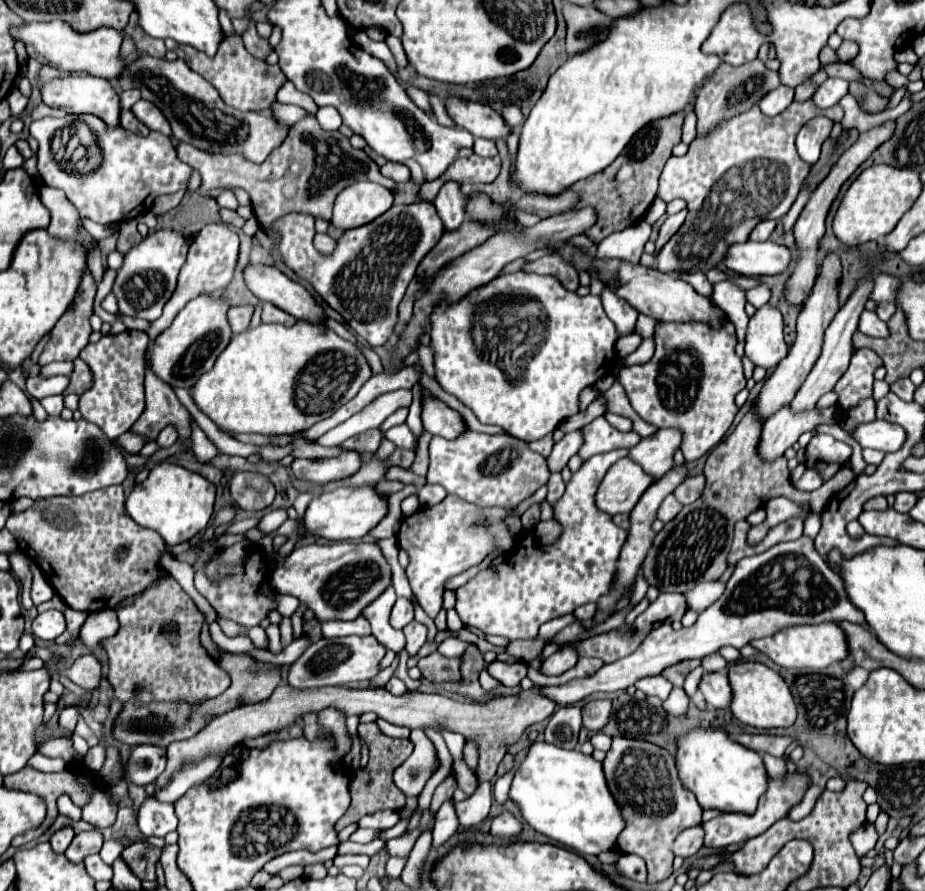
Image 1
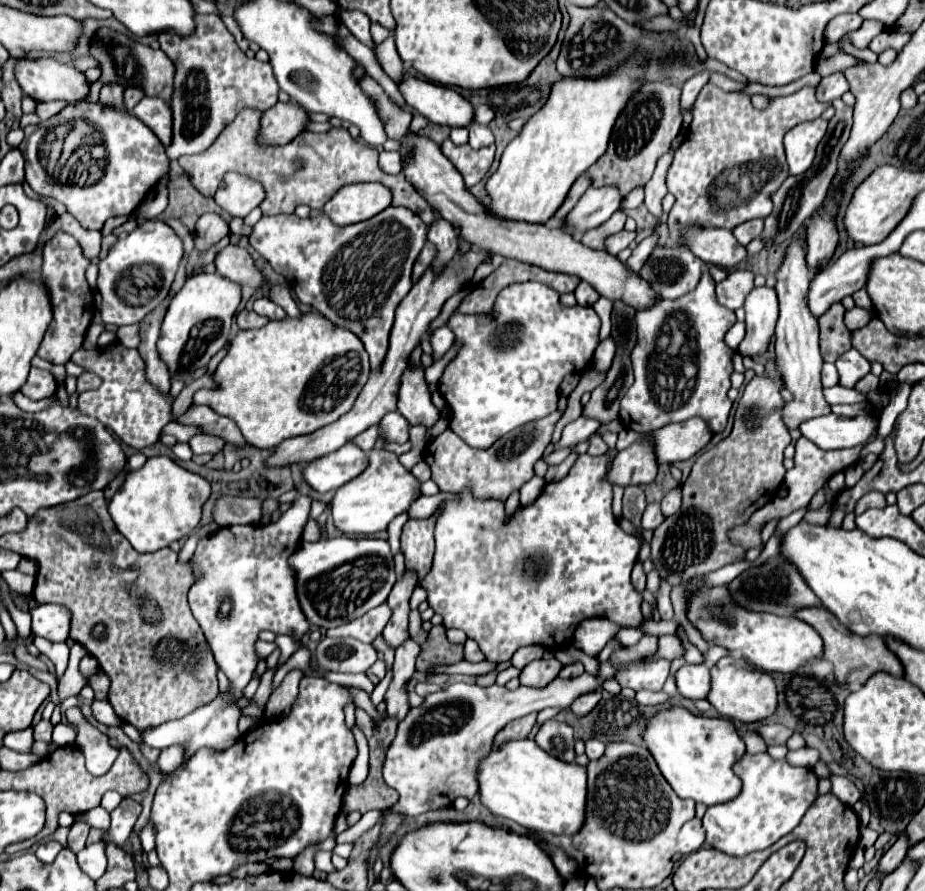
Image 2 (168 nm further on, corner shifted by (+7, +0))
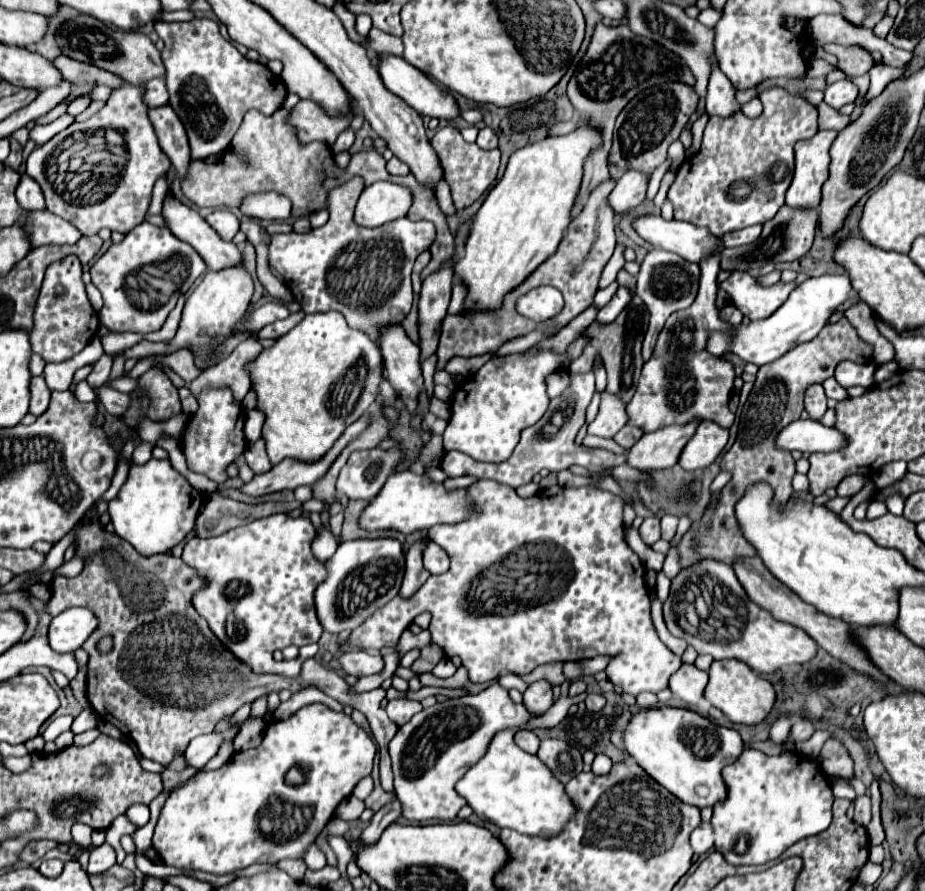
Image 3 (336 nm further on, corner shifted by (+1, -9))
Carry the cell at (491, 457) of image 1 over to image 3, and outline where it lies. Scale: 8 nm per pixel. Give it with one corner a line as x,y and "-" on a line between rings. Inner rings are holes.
593,372
589,374
571,374
571,386
569,390
565,390
565,394
561,394
561,398
553,398
549,410
545,412
545,416
525,428
521,432
521,440
515,446
511,458
507,458
501,464
485,464
485,462
477,462
473,458
469,458
467,454
461,454
457,450
445,452
443,460
441,460
441,468
449,478
457,478
457,476
475,476
475,478
491,478
499,484
511,486
511,488
519,488
521,484
529,484
533,480
535,474
539,474
539,470
547,468
547,470
565,470
571,464
579,464
591,472
601,472
607,466
619,466
625,462
625,456
617,456
609,450
603,448
583,448
583,446
575,446
573,440
579,432
579,428
585,422
585,410
591,402
591,396
595,392
595,376

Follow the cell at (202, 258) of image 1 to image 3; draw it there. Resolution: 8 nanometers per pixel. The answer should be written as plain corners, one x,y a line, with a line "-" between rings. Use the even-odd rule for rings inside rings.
215,210
215,212
211,212
205,220
207,220
209,226
211,226
223,240
227,240
227,242
239,232
239,220
237,220
237,216
235,216
233,212
229,212
229,210

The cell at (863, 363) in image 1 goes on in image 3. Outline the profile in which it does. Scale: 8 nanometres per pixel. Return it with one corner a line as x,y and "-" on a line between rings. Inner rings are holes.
851,360
841,362
841,366
835,368
835,380
843,386
843,388
851,388
851,386
873,386
873,372
875,372
875,362
865,362
865,364
857,364

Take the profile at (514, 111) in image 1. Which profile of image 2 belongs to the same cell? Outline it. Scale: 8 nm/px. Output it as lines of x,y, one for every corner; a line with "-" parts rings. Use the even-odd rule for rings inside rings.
477,105
477,107
475,107
475,123
487,125
493,117
495,117
495,113
493,113
487,105

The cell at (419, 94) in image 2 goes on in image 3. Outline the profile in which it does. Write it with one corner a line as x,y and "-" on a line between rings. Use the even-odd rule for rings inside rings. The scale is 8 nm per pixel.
381,54
381,62
379,62
379,74
383,78
383,84
387,86
387,90
391,90
395,96
399,96
401,100
405,100
413,110
417,110
421,116
429,116
429,118
437,118
437,120
455,120
459,116
459,106
455,102
455,98
441,90
437,84
433,84
425,74
421,74
417,68
409,66
409,62
405,62
401,56
393,56
393,54

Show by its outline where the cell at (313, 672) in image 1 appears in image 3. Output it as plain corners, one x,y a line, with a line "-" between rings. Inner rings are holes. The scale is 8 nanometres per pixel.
353,650
353,652
343,652
339,656
339,666
341,672
347,676
369,676
377,674
383,670
383,658
377,654
369,654
365,650

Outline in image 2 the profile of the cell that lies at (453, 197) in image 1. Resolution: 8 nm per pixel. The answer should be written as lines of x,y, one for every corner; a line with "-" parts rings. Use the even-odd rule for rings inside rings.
437,219
431,227
429,227
429,235
427,239
435,245
437,255
435,261
431,261
431,269
435,269
435,273
439,273
439,269
443,269
443,265
447,265
447,261
451,261
451,257
455,257
455,253
459,251
459,235
455,231
455,227
445,221
445,219

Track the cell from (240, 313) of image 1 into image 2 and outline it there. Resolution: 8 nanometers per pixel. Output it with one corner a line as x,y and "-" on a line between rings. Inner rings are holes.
243,309
239,315
237,315
237,325
239,325
239,329
257,329
257,327
263,327
263,325
267,325
267,317
263,317
263,315
257,315
255,311
247,311
247,309

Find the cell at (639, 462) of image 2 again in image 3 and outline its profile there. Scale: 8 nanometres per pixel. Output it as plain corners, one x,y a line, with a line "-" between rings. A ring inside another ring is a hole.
691,422
687,426
669,426
653,434
643,434
627,452
627,464
643,472
675,466
683,446
693,436
697,424
699,422

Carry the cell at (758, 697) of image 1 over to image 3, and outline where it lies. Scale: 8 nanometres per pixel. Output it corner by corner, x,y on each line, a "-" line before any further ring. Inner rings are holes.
715,660
709,670
709,684
705,690
705,698
719,708
733,724
755,726
765,720
765,716
773,710
775,704
775,688
769,680
755,674
745,662
739,660

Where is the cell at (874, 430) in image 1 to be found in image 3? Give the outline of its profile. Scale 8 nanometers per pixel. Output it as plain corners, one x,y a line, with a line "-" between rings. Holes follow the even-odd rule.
795,420
777,436
777,446
785,450
799,450
803,454
813,452
839,452
849,444
847,436
837,428
827,428
813,420

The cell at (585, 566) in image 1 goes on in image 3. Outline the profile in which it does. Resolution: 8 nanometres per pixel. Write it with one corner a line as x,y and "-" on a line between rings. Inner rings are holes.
493,480
473,482
465,488
465,494
473,504
467,520
429,528
429,538
449,554
451,568
445,574
431,576
413,598
393,598
385,610
377,610
347,640
341,640
341,648
393,648
413,618
429,610
433,614
429,624
431,642
441,644
449,658
457,654
473,682
495,680
501,672
527,674
547,662
575,662
609,654
613,656
609,680
621,686
625,694
657,694
669,686
669,676
681,666
681,658
659,640
653,626
649,590
643,582
645,566
625,542
625,502
621,498
601,490
597,484
579,488
551,486
537,496
521,498
511,486
501,486

